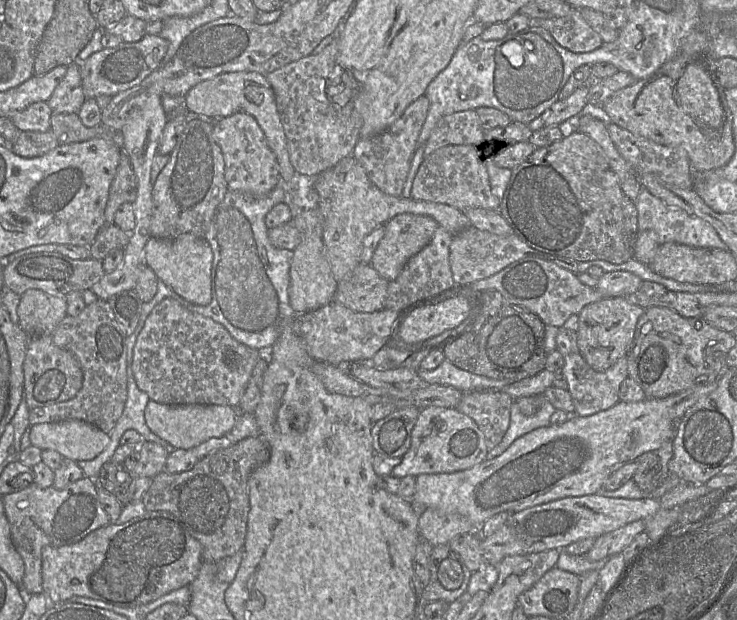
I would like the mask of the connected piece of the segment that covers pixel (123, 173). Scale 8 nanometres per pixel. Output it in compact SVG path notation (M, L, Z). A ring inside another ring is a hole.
M123 151L115 176L111 182L104 217L105 225L112 224L118 207L126 202L134 202L137 197L137 177L128 154Z

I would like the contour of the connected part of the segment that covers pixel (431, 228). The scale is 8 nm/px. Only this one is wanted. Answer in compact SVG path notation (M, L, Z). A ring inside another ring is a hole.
M402 213L386 222L384 227L384 236L373 253L370 265L382 278L390 282L396 279L411 257L429 244L439 224L430 216Z

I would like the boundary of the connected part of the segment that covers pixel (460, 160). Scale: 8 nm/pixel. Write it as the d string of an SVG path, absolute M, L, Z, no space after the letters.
M473 145L443 146L424 157L413 180L410 198L417 201L447 204L459 210L468 208L498 210L500 204L500 200L491 192L484 158L479 148Z

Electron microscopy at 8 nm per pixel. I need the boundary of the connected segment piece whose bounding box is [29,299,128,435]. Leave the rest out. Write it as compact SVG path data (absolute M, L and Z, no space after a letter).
M97 299L86 305L77 316L66 315L52 334L53 342L58 347L71 352L78 360L83 372L83 385L76 396L68 401L30 410L31 426L65 420L79 420L97 427L107 435L113 431L124 410L127 390L127 346L126 336L117 322L115 315L106 300Z

